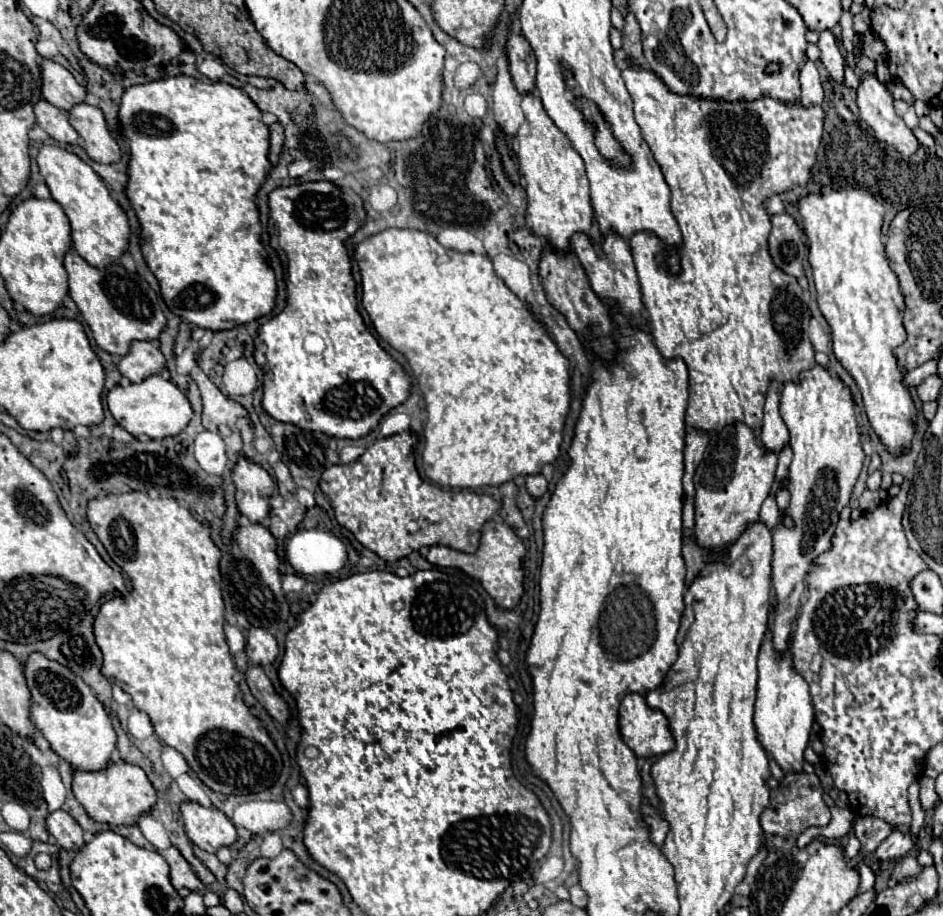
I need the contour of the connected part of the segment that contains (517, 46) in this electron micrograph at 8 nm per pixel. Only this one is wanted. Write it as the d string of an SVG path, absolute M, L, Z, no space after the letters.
M511 32L507 40L507 54L509 54L509 72L513 78L513 84L521 94L531 94L535 90L535 56L529 46L529 42L517 34Z

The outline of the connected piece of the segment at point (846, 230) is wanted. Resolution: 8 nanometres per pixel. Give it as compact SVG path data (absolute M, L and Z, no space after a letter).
M821 186L817 192L799 198L799 214L803 220L803 232L809 240L809 264L815 280L817 304L831 328L835 358L857 382L873 430L893 454L899 454L905 446L911 444L915 406L909 390L901 382L903 372L899 370L897 360L893 356L893 348L905 342L905 330L903 330L905 304L899 290L899 282L893 270L889 268L881 242L881 224L885 208L875 200L873 194L865 192L863 188L833 190L829 186Z

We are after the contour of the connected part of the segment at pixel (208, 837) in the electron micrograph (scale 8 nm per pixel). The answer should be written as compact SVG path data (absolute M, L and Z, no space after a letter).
M185 800L181 802L181 816L187 836L193 840L193 844L207 852L217 852L221 846L231 846L237 838L233 822L215 806L207 808Z

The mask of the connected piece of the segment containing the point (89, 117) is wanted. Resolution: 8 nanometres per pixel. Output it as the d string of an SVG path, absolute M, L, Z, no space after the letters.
M87 102L75 104L69 112L69 124L81 136L81 144L87 156L101 164L111 164L121 158L117 142L111 138L103 112Z

